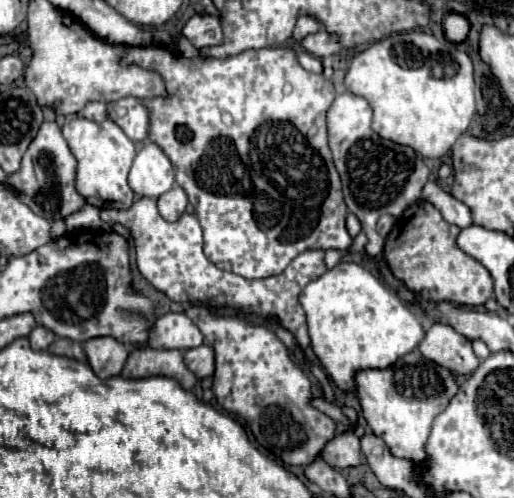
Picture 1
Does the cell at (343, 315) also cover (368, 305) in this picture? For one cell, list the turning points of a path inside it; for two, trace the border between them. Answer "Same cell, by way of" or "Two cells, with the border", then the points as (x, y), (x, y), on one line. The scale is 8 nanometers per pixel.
Same cell, by way of (347, 294)

